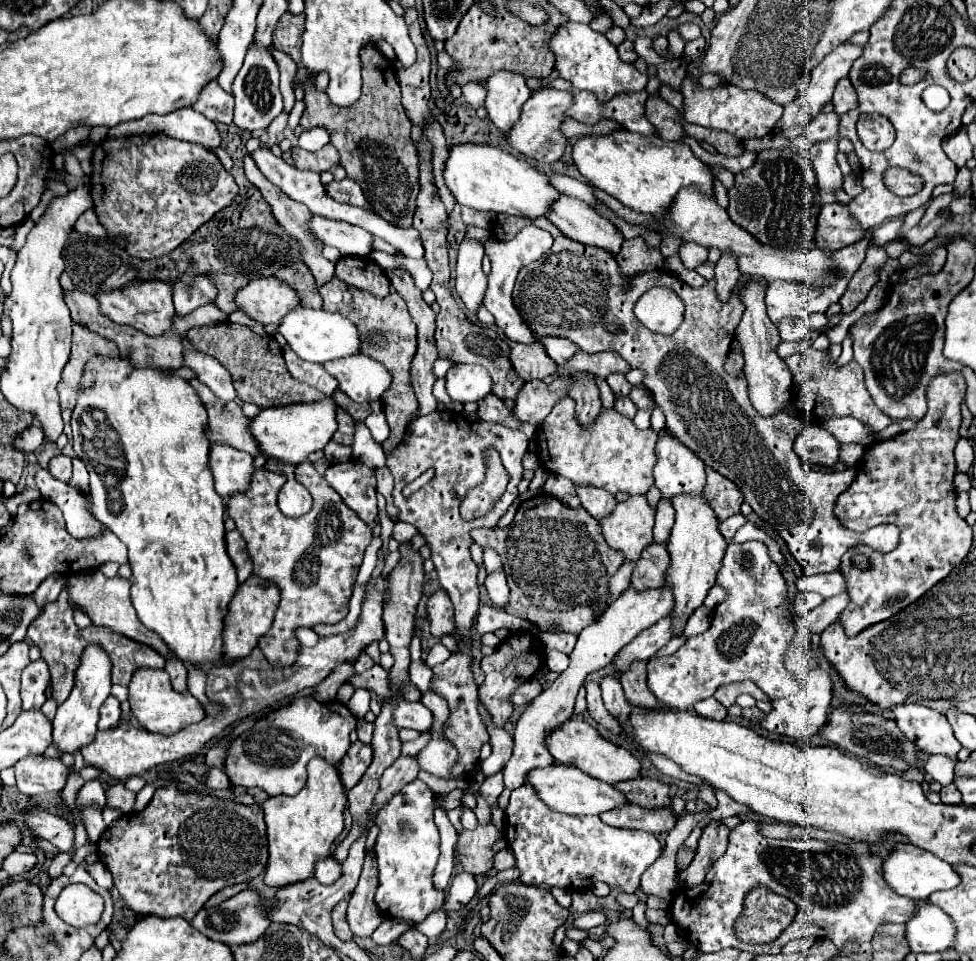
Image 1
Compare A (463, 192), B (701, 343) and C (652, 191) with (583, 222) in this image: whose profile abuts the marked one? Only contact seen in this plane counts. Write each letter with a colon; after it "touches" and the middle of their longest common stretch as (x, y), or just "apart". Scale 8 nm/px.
A: touches (552, 203)
B: touches (578, 241)
C: apart

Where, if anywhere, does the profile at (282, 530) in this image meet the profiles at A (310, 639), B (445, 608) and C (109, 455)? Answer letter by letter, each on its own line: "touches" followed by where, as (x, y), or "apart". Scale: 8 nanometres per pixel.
A: touches (296, 635)
B: apart
C: touches (225, 507)

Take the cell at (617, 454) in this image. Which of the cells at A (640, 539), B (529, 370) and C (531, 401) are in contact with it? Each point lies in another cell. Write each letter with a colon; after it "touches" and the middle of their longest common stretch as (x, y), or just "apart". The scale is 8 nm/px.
A: touches (637, 494)
B: apart
C: touches (552, 408)

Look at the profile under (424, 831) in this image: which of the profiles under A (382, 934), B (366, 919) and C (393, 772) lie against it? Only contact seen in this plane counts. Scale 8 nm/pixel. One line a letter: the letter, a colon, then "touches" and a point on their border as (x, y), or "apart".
A: touches (400, 918)
B: touches (378, 884)
C: touches (394, 793)

